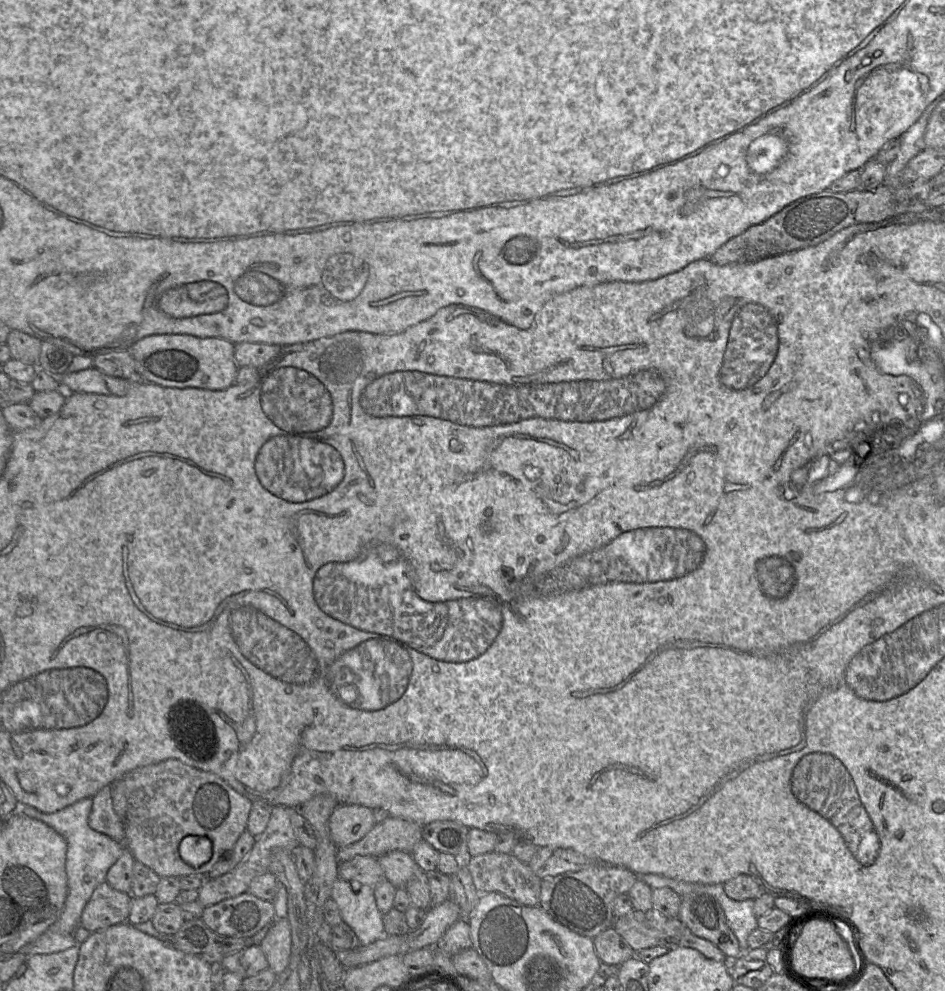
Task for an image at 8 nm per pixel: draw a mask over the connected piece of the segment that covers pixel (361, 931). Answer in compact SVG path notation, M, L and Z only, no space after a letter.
M337 878L332 886L331 898L337 904L343 922L353 930L361 945L369 945L385 935L383 914L377 908L372 886Z

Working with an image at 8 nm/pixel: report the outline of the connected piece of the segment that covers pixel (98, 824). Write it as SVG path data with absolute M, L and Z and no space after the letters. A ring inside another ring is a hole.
M110 785L100 789L92 797L92 802L92 809L88 816L90 828L123 844L125 840L124 825L114 811Z

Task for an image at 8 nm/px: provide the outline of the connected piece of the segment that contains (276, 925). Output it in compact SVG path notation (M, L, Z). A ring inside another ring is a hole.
M276 918L260 943L270 968L276 975L289 965L291 955L291 930L287 918Z

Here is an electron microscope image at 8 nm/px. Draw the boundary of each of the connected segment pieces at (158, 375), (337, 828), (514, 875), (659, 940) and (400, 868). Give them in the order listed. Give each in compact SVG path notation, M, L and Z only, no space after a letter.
M154 334L135 342L128 349L139 379L165 387L222 390L235 383L239 366L234 359L234 344L219 337L190 334Z
M339 804L329 818L330 836L337 847L359 841L374 825L372 809L359 804Z
M492 851L474 857L466 857L463 864L470 872L480 895L498 892L525 906L539 905L542 880L533 873L528 864L522 863L512 854L499 854Z
M652 908L648 911L632 910L630 913L615 918L612 927L620 934L634 951L664 946L668 950L676 948L693 948L701 952L705 957L725 962L725 954L710 941L700 938L679 920L678 917L666 917L658 910Z
M393 850L378 857L384 876L395 888L404 888L417 869L421 869L410 852Z

